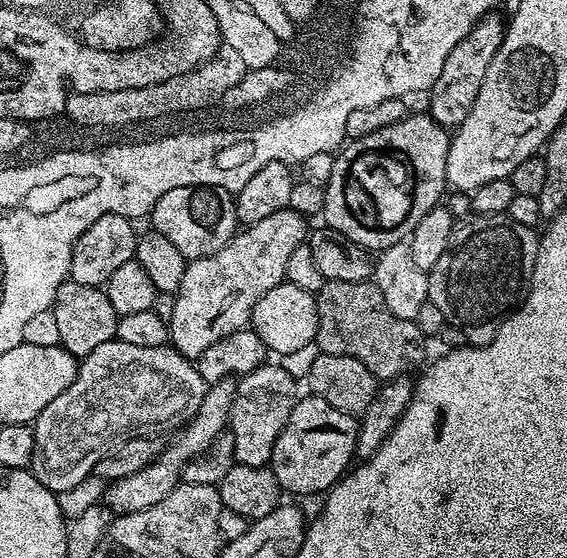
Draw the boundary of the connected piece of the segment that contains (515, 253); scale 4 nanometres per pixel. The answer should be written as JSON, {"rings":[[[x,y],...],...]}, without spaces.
{"rings":[[[477,213],[456,220],[449,235],[449,247],[445,247],[441,259],[437,259],[437,263],[433,263],[427,273],[427,300],[441,310],[444,322],[463,333],[468,342],[477,345],[489,344],[503,321],[510,317],[527,297],[533,279],[533,263],[539,250],[539,239],[540,234],[535,229],[525,227],[525,223],[517,223],[512,217],[502,213]]]}

